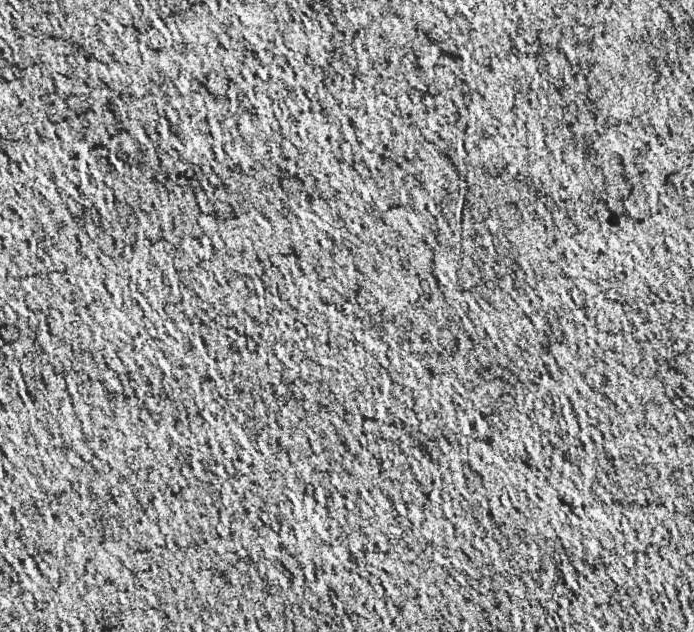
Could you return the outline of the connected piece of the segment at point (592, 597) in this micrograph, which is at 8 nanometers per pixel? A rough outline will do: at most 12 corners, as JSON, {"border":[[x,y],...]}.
{"border":[[589,563],[577,571],[579,593],[595,605],[607,605],[615,581]]}

